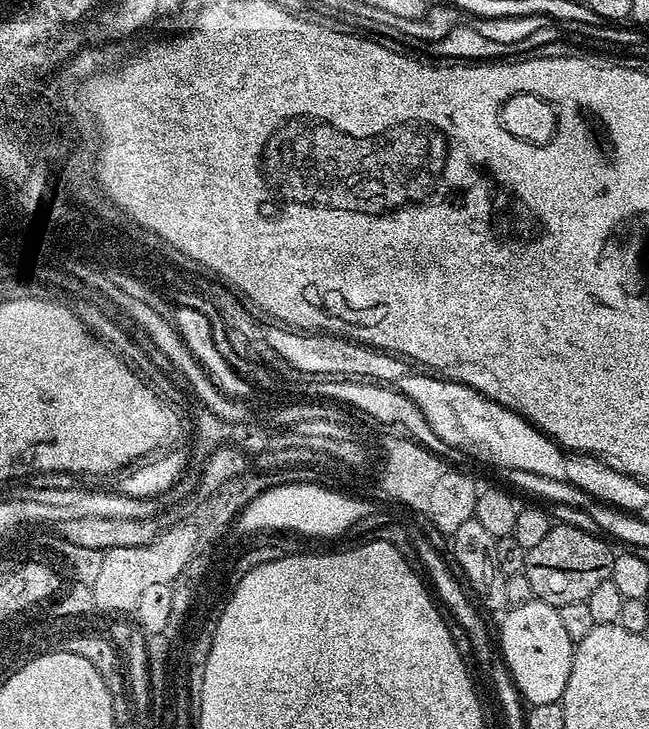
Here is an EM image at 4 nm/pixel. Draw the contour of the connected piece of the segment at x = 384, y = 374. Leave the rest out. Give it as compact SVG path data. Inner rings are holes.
M264 326L259 329L258 340L268 344L276 356L281 356L292 368L300 372L311 372L314 376L336 376L332 378L363 378L368 382L390 382L393 376L404 372L405 361L393 354L386 360L368 360L368 358L384 358L384 352L372 354L372 348L362 350L362 344L354 340L346 340L343 336L331 334L290 334L286 329ZM348 376L348 377L340 377Z

